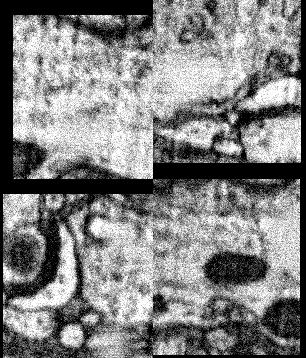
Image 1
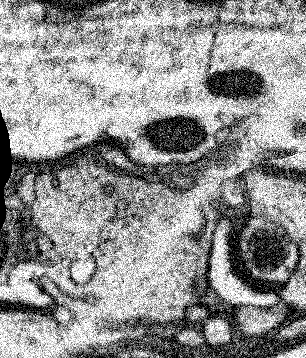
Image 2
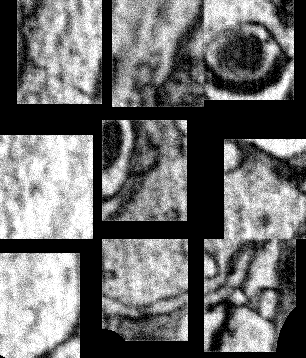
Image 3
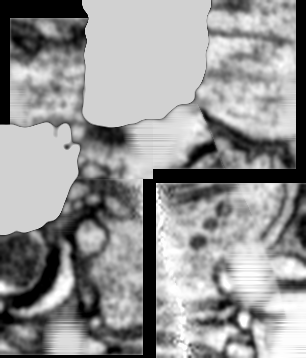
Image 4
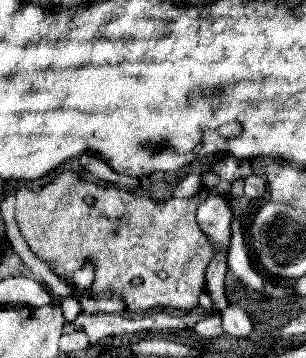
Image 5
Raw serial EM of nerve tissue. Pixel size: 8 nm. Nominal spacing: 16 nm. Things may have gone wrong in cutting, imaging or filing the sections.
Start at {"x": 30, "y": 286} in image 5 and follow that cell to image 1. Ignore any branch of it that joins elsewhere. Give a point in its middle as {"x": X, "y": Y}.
{"x": 283, "y": 94}

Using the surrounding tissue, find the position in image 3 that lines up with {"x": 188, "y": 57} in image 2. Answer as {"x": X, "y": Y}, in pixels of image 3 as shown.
{"x": 42, "y": 140}

